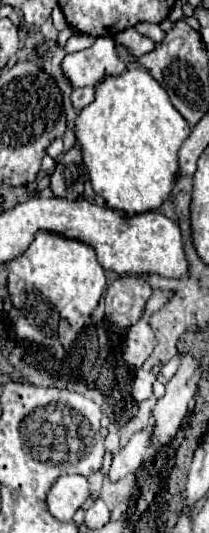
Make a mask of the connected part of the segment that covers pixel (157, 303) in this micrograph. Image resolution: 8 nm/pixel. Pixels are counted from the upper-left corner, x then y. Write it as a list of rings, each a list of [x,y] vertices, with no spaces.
[[[154,291],[154,293],[152,293],[152,297],[146,301],[144,313],[146,313],[146,315],[150,315],[150,313],[158,311],[158,309],[168,301],[168,299],[170,299],[170,293],[166,293],[166,291]]]

